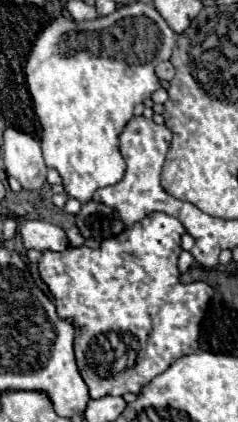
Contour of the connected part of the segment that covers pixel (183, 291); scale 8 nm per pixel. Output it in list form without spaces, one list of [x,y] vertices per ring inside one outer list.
[[[155,212],[155,214],[149,214],[147,218],[143,218],[141,222],[137,222],[135,226],[125,228],[121,234],[103,240],[99,248],[87,248],[87,246],[75,248],[75,246],[69,246],[63,252],[53,252],[53,250],[43,250],[41,252],[41,260],[37,264],[39,266],[39,274],[41,274],[43,282],[47,284],[49,292],[55,298],[57,314],[75,328],[75,358],[77,358],[79,372],[81,372],[85,384],[89,386],[91,398],[103,398],[103,396],[109,396],[109,394],[111,396],[123,396],[125,392],[139,392],[155,376],[163,374],[177,358],[197,352],[197,348],[199,348],[199,342],[197,342],[199,340],[199,324],[201,324],[201,318],[205,316],[209,298],[213,296],[213,288],[207,282],[193,282],[193,284],[181,284],[179,282],[177,258],[181,254],[181,234],[183,232],[185,232],[185,228],[177,218],[173,218],[169,214],[163,214],[163,212]]]

